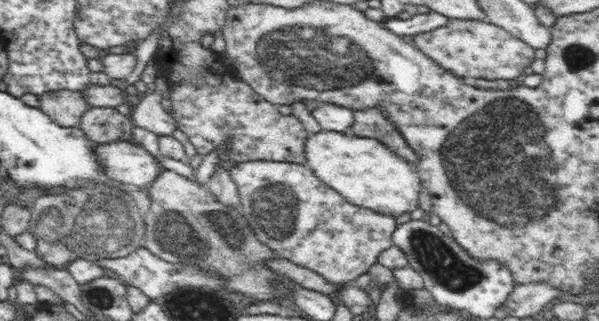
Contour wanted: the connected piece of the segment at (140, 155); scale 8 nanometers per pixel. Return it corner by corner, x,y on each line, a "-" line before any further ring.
133,140
96,144
95,153
103,163
108,179
122,184
148,187
162,170
166,170
156,156

